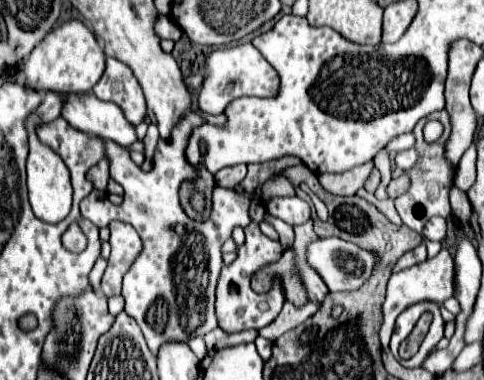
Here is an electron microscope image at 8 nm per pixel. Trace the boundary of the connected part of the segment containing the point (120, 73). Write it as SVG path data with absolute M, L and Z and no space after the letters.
M106 58L106 70L92 90L100 100L118 104L130 124L138 126L146 120L146 98L132 70L116 58Z

